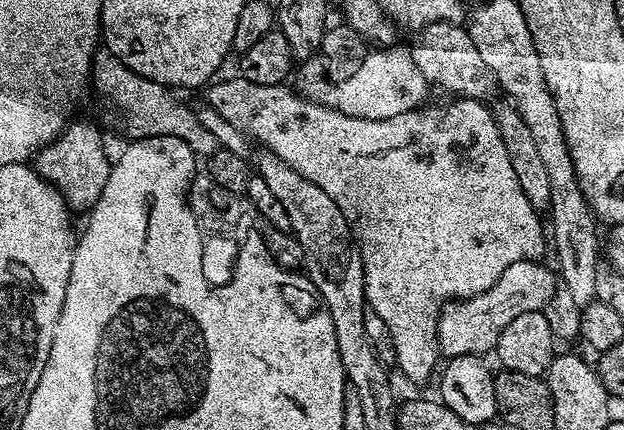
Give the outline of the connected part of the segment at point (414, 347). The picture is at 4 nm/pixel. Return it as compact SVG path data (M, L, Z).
M240 77L225 79L222 83L214 82L208 88L209 99L207 105L220 116L225 117L231 125L240 127L248 133L256 142L261 142L268 151L275 153L279 161L287 161L291 169L295 169L311 185L319 185L335 205L343 213L354 232L355 242L361 253L363 269L365 270L365 302L368 310L379 313L383 317L387 329L391 333L393 348L397 354L396 366L413 383L425 383L438 370L437 359L439 360L439 348L437 346L437 317L439 305L446 301L458 299L469 299L472 295L483 293L491 289L499 281L503 269L515 265L515 261L532 259L534 261L542 258L545 247L547 251L547 231L541 228L542 216L531 205L521 185L519 177L515 177L515 169L511 169L511 157L507 157L507 149L503 145L503 137L497 128L497 121L492 110L485 108L486 104L480 99L466 99L464 97L454 98L454 103L445 103L442 107L429 107L422 105L414 111L399 113L398 116L389 117L386 120L365 120L359 117L345 116L339 113L336 107L325 107L322 103L315 103L312 99L306 99L292 86L276 83L275 85L263 85L252 83Z

